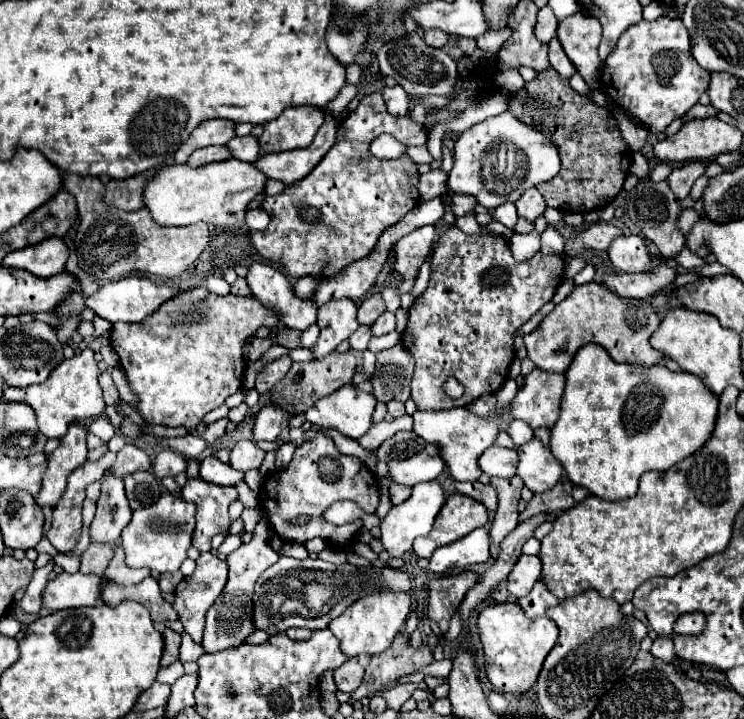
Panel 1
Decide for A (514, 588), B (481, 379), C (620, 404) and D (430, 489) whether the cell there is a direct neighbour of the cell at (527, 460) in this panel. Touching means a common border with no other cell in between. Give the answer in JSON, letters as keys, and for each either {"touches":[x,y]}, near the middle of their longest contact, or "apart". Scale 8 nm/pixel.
{"A":"apart","B":"apart","C":{"touches":[556,459]},"D":"apart"}

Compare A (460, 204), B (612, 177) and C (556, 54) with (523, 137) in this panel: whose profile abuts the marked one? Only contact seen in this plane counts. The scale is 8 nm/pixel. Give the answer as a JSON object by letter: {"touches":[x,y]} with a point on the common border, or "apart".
{"A":{"touches":[467,194]},"B":{"touches":[549,137]},"C":"apart"}

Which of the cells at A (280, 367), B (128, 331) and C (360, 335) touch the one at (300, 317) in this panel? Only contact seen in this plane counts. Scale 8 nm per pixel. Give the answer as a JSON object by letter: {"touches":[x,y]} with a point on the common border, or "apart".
{"A":"apart","B":{"touches":[267,308]},"C":"apart"}

